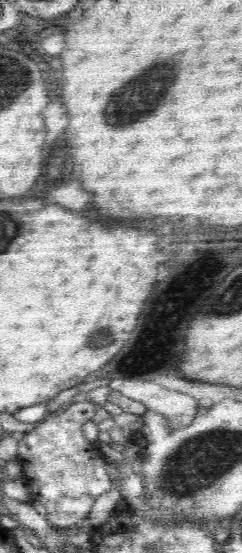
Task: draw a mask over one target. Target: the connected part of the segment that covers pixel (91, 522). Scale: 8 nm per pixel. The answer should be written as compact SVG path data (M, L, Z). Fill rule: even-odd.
M111 480L110 490L99 496L89 516L79 524L84 533L93 532L93 528L99 528L105 522L105 518L111 517L113 512L125 509L126 502L115 483L115 480Z

